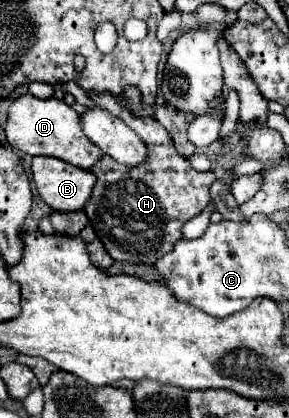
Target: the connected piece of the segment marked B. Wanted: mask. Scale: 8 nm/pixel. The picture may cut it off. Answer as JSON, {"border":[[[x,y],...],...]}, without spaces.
{"border":[[[50,156],[32,158],[32,176],[40,198],[58,212],[84,210],[96,184],[96,176],[90,170]]]}

